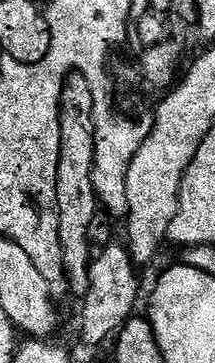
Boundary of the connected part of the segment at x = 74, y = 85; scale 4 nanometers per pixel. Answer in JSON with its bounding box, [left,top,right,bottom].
[56,74,100,297]

